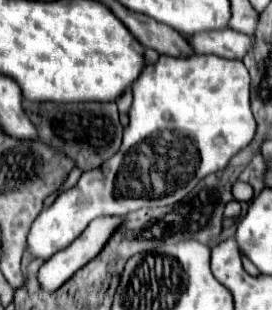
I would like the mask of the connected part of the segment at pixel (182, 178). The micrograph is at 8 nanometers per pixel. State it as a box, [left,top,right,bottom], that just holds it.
[28,55,256,259]

